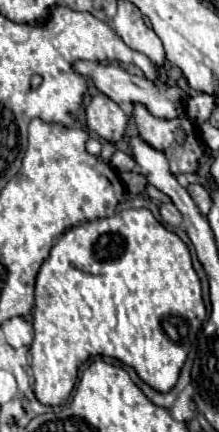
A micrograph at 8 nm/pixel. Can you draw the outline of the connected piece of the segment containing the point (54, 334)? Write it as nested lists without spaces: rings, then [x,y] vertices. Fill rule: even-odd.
[[[147,208],[125,210],[113,218],[71,228],[59,236],[37,276],[33,308],[35,338],[29,350],[33,356],[35,396],[47,406],[63,404],[75,386],[77,368],[89,356],[97,354],[121,360],[135,368],[151,388],[169,392],[179,378],[179,370],[203,320],[201,282],[193,270],[189,248],[175,232],[163,228]]]

